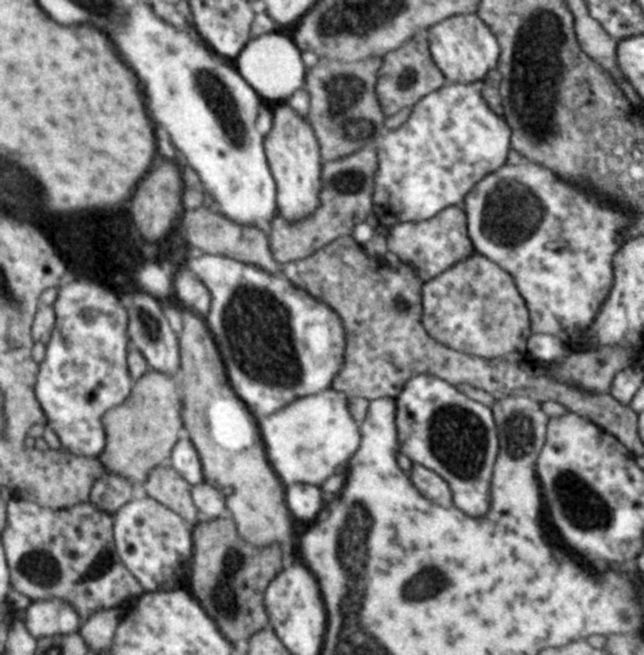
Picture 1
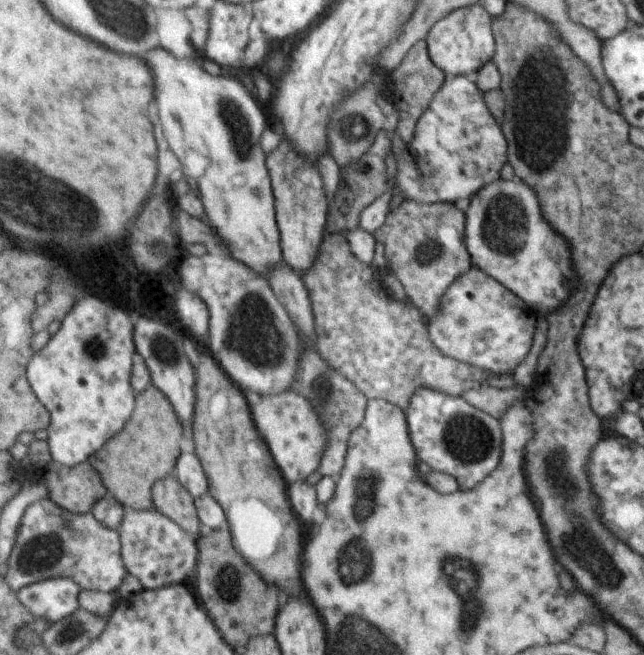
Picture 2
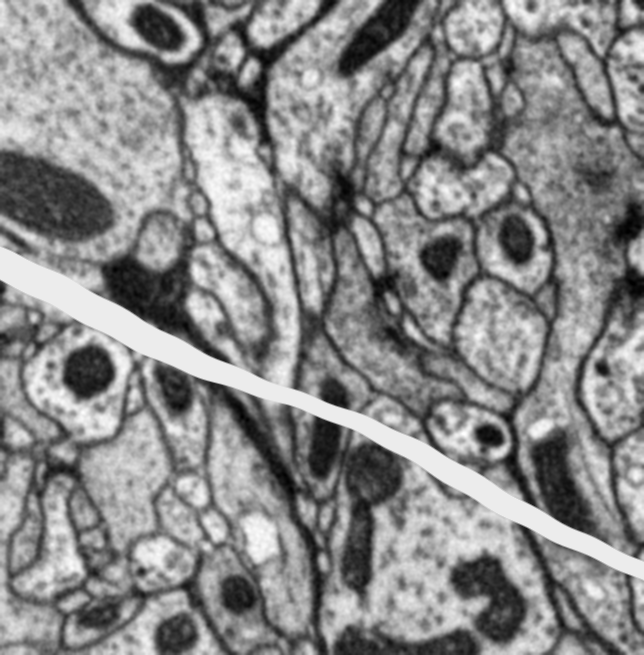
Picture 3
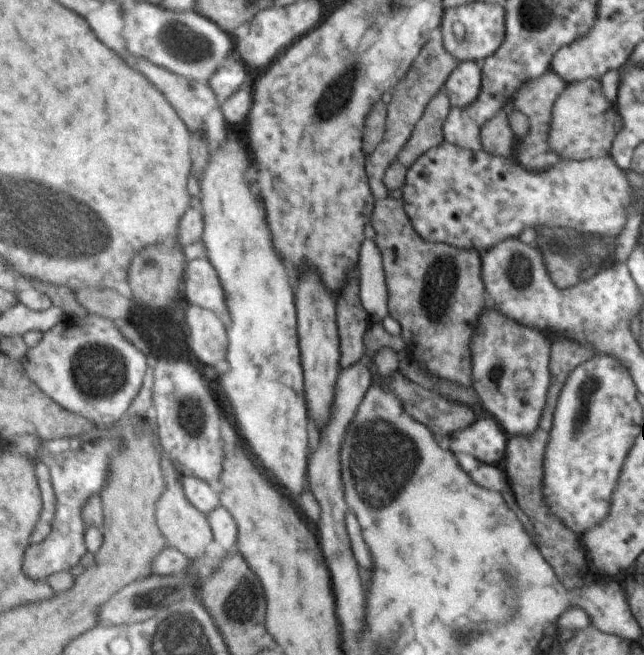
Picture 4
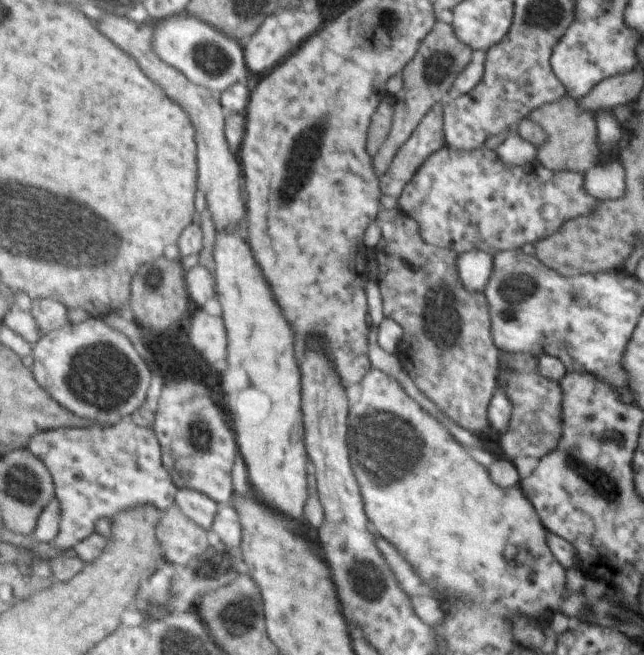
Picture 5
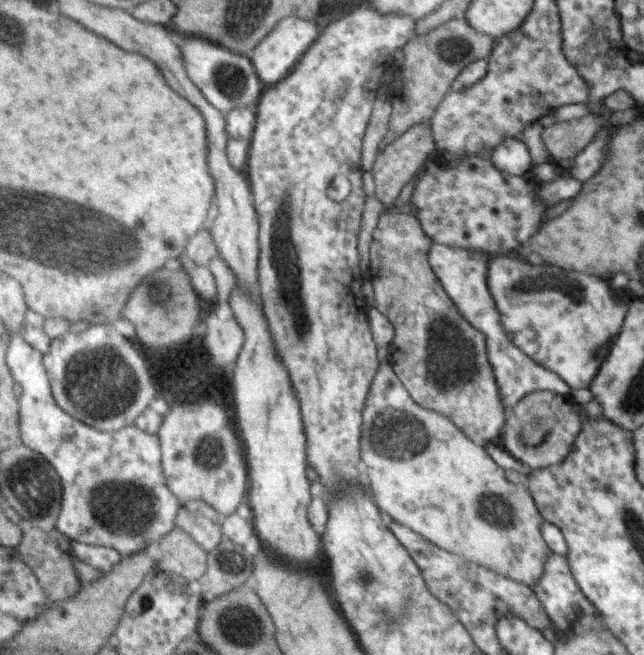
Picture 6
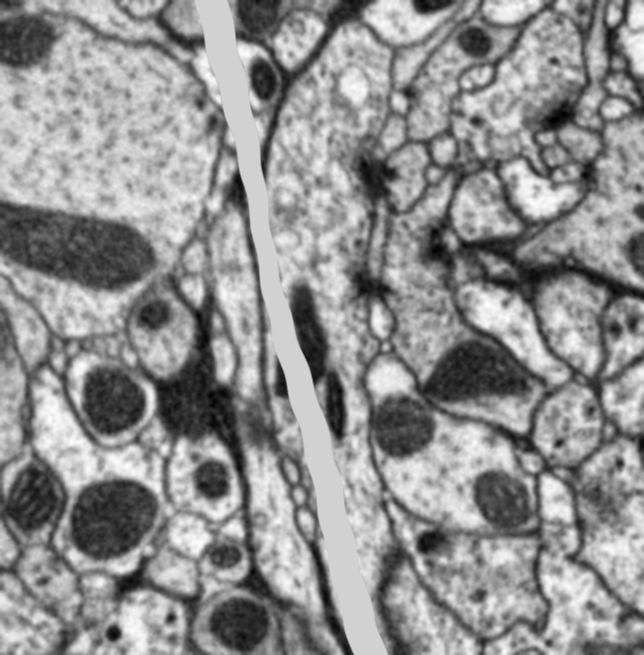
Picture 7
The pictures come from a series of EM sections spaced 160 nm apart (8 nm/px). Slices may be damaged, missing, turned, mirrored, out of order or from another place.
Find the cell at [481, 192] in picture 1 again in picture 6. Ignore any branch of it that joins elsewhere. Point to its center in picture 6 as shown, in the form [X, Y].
[568, 322]

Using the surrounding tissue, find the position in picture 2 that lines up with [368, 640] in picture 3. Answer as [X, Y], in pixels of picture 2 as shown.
[374, 629]

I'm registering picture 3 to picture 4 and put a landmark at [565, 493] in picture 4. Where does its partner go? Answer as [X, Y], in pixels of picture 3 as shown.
[569, 484]

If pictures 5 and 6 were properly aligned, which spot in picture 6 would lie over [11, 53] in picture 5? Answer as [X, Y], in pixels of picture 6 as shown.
[8, 54]

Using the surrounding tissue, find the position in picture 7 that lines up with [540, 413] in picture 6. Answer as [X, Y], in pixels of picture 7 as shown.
[559, 403]

